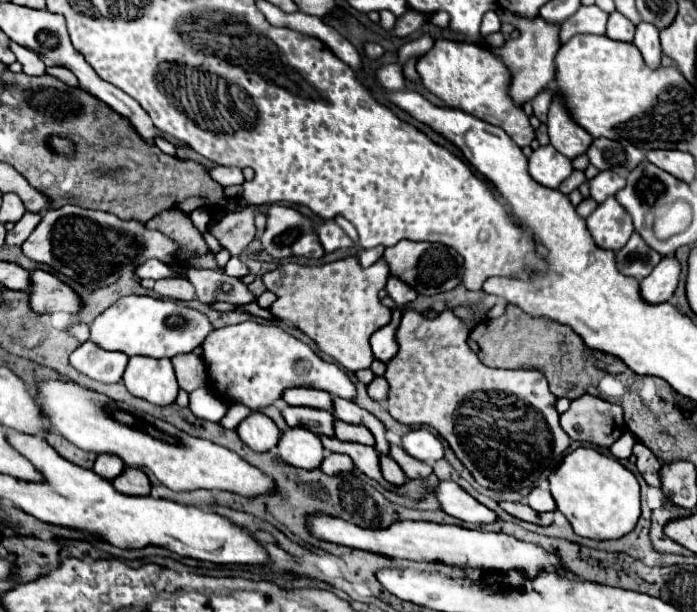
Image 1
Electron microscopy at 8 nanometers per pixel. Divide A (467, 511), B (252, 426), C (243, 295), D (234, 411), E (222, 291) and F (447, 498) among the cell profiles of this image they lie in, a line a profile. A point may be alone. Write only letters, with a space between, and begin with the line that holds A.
A F
B
C E
D

